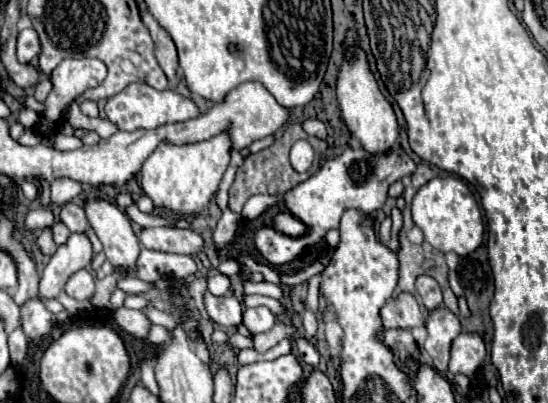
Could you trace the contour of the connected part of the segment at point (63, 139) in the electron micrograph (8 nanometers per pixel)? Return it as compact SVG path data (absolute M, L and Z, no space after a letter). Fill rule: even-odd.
M58 133L56 139L54 139L54 147L60 149L60 151L68 151L68 149L78 149L82 145L82 141L74 135L64 135L64 133Z

